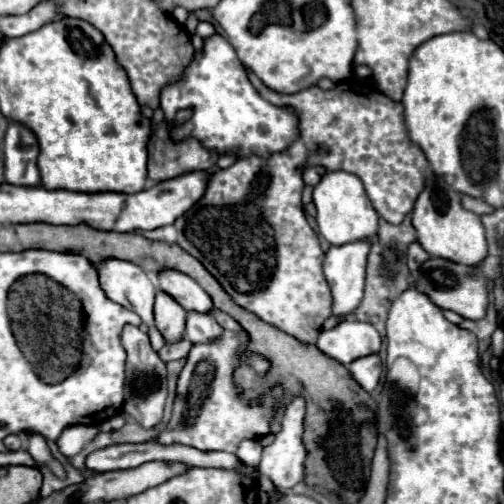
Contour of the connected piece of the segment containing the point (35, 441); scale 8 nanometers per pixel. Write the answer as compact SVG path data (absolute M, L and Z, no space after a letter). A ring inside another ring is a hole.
M26 433L26 437L28 437L28 453L32 455L32 459L38 465L44 465L44 467L52 469L54 475L58 475L60 479L64 479L64 469L62 469L60 463L56 463L56 459L52 459L50 449L48 449L44 437L40 433Z

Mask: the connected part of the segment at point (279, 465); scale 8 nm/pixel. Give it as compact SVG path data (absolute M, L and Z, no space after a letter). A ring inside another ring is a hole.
M296 397L288 407L282 421L282 431L270 445L264 447L258 469L270 477L280 489L290 489L304 477L306 449L302 445L304 423L304 399Z

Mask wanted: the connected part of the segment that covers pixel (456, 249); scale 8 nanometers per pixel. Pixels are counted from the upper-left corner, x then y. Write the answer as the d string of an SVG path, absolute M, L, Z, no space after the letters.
M434 173L430 177L426 177L424 191L416 199L416 205L412 211L412 225L418 233L418 243L432 257L444 257L454 263L476 265L488 253L484 225L482 225L480 217L474 215L472 211L464 209L462 201L460 201L460 193L456 193L446 183L446 179L436 177Z

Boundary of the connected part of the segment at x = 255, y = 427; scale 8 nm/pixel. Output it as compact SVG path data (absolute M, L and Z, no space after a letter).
M222 331L222 335L210 343L192 345L186 365L178 377L178 389L174 399L172 419L164 431L154 439L156 443L170 445L180 443L200 451L228 451L234 453L244 439L260 439L270 433L272 419L278 401L284 393L280 385L274 385L260 399L246 401L240 397L240 389L234 383L234 359L240 349L240 331Z

